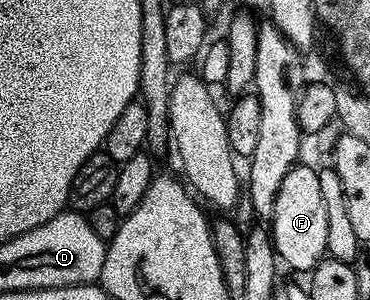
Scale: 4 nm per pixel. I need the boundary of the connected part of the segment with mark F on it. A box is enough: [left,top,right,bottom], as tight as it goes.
[269,163,329,275]

